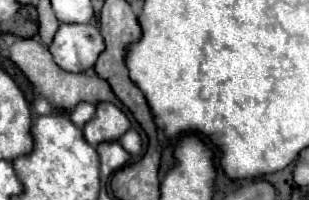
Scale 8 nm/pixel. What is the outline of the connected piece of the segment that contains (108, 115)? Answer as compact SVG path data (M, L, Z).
M99 102L95 108L95 116L83 126L83 136L89 144L97 146L101 142L119 140L119 136L125 134L129 126L131 124L127 116L117 106L113 106L111 102Z

